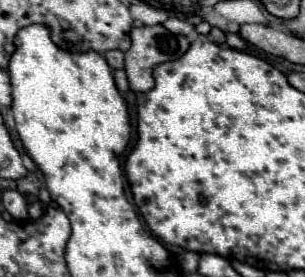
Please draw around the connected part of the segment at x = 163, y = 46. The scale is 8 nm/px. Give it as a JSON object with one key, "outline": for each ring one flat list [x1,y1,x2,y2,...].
{"outline":[[164,26,132,28,130,38,132,46,124,56,124,70,134,92,148,92,154,86,152,66,180,58,190,46,188,38,176,36]]}

